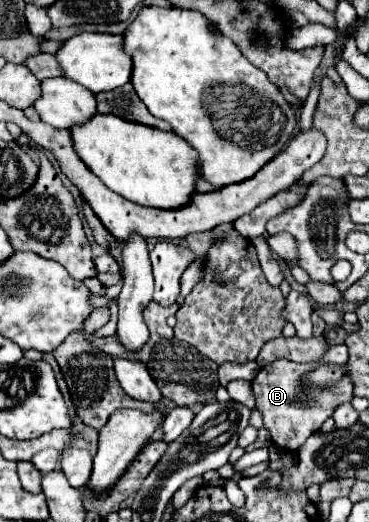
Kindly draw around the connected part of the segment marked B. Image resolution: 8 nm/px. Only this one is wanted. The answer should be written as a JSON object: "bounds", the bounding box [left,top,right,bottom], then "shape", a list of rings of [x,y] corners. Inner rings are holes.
{"bounds":[252,359,352,451],"shape":[[[276,359],[274,363],[262,367],[258,375],[252,381],[256,407],[262,411],[264,427],[270,429],[272,441],[278,443],[286,451],[298,449],[312,433],[316,433],[322,423],[332,417],[334,409],[346,401],[352,399],[352,381],[344,377],[336,387],[330,389],[314,389],[314,387],[302,387],[300,377],[308,371],[312,371],[316,363],[294,363],[288,359]],[[298,391],[302,391],[304,397],[298,397]]]}

